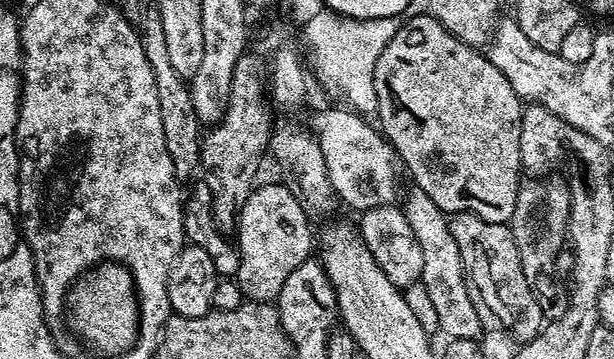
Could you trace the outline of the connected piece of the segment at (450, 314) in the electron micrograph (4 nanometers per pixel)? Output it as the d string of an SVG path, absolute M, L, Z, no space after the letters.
M416 185L410 187L407 203L402 203L401 209L405 220L409 220L409 228L413 228L413 236L417 244L421 244L421 260L423 261L423 276L421 285L429 292L429 300L433 300L433 308L437 311L439 329L448 339L474 338L478 339L484 333L485 326L479 319L480 307L471 299L468 279L465 277L465 259L459 251L459 239L449 221L429 196Z

